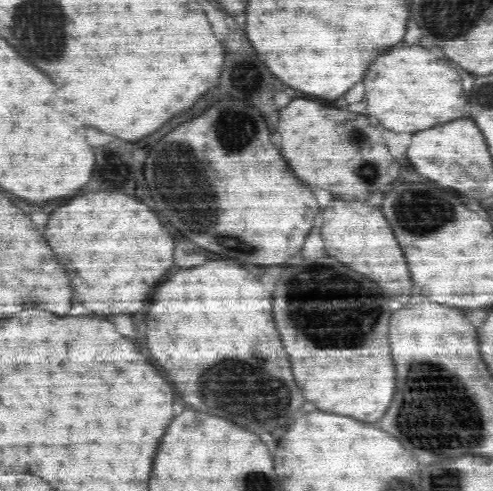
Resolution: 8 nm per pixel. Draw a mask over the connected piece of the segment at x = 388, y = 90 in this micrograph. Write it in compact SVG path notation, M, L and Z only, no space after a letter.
M400 42L374 60L362 82L368 90L368 112L378 118L380 126L392 132L414 134L464 116L462 108L466 106L466 98L460 72L450 66L446 58L436 58L432 50L406 46Z

